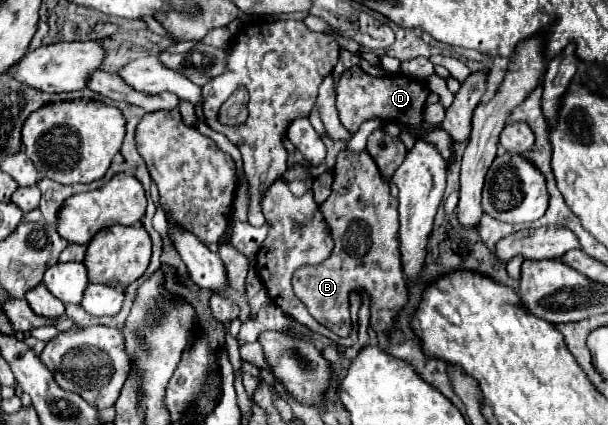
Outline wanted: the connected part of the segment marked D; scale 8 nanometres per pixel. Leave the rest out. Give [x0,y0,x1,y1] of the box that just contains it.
[337,66,429,134]

